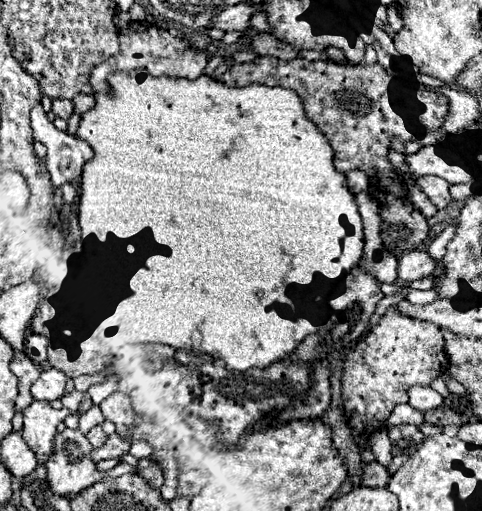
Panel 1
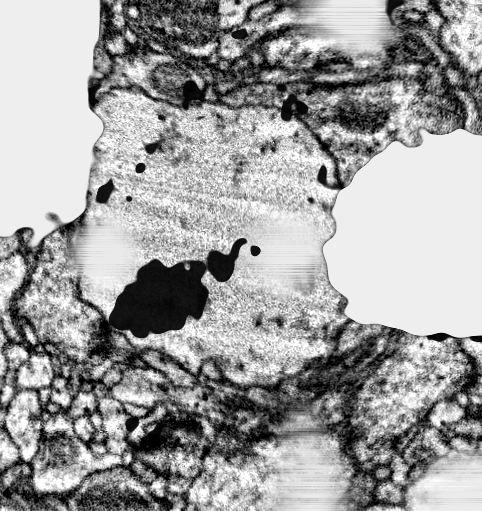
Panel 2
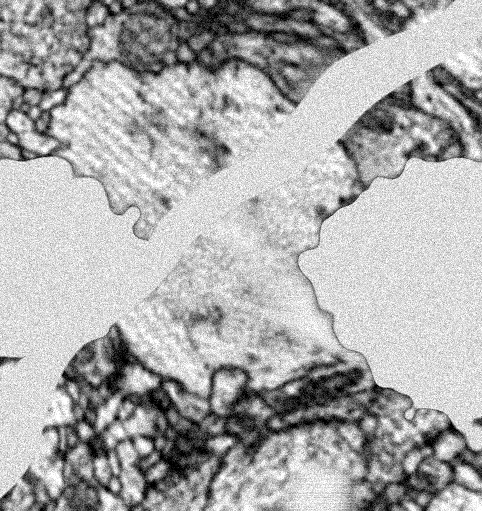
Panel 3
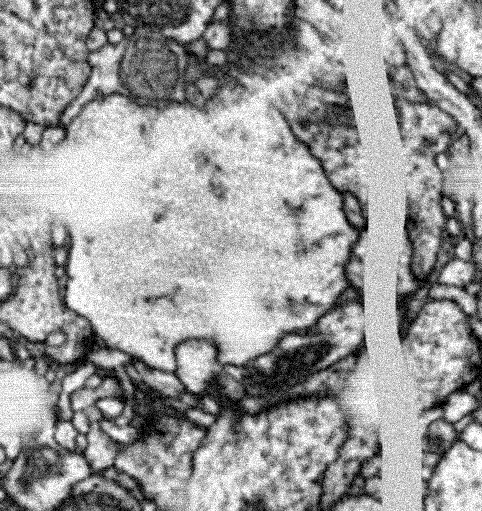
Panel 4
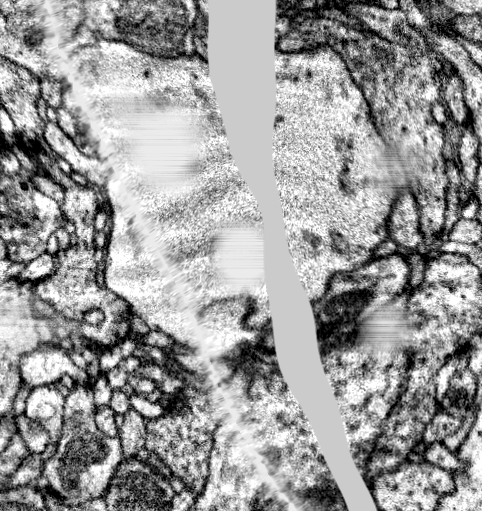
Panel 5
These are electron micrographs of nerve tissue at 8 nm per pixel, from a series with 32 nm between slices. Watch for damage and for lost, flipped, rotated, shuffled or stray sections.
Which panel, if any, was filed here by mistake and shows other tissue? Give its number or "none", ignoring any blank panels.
none

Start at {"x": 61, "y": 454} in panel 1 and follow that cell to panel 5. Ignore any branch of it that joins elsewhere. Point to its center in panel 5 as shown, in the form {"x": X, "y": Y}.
{"x": 85, "y": 463}

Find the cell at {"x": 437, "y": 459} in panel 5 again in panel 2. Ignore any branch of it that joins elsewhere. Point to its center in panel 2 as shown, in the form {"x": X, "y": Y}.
{"x": 389, "y": 493}

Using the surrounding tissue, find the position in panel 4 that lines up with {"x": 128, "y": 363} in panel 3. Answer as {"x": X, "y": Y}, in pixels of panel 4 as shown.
{"x": 95, "y": 345}

